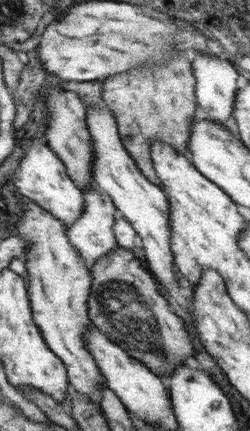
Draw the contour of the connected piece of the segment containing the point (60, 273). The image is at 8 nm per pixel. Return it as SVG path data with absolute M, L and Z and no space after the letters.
M23 196L25 215L16 224L16 233L27 241L25 258L28 272L28 300L34 323L50 351L66 366L69 385L86 394L94 405L100 405L101 387L105 380L95 359L86 350L84 335L88 333L91 319L88 314L88 299L92 290L91 272L83 257L70 243L63 221L40 207L34 200Z

